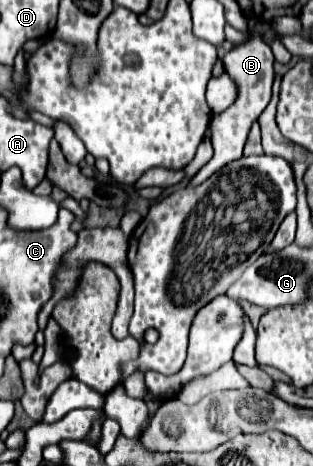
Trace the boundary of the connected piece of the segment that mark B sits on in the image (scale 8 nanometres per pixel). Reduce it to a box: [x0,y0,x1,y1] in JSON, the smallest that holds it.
[189,23,275,187]

